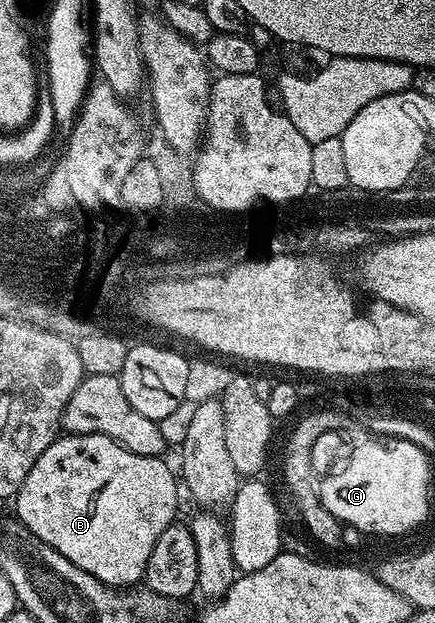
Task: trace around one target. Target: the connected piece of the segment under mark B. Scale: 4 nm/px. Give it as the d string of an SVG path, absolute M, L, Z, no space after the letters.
M99 433L59 436L48 451L36 459L32 471L28 471L28 479L24 479L18 488L17 520L27 525L41 541L48 543L48 547L60 551L64 559L76 563L76 567L88 571L88 575L100 579L105 585L137 586L134 584L143 580L148 555L152 555L156 539L160 539L166 528L176 521L174 512L178 509L180 485L175 470L173 473L164 462L162 457L136 455Z

